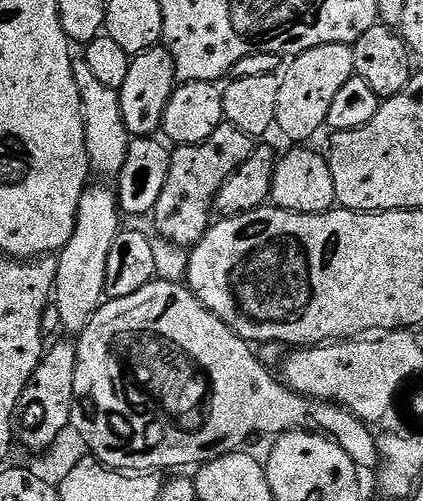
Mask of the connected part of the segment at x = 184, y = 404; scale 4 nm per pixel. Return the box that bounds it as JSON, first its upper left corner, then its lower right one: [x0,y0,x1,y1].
[71,278,380,473]

